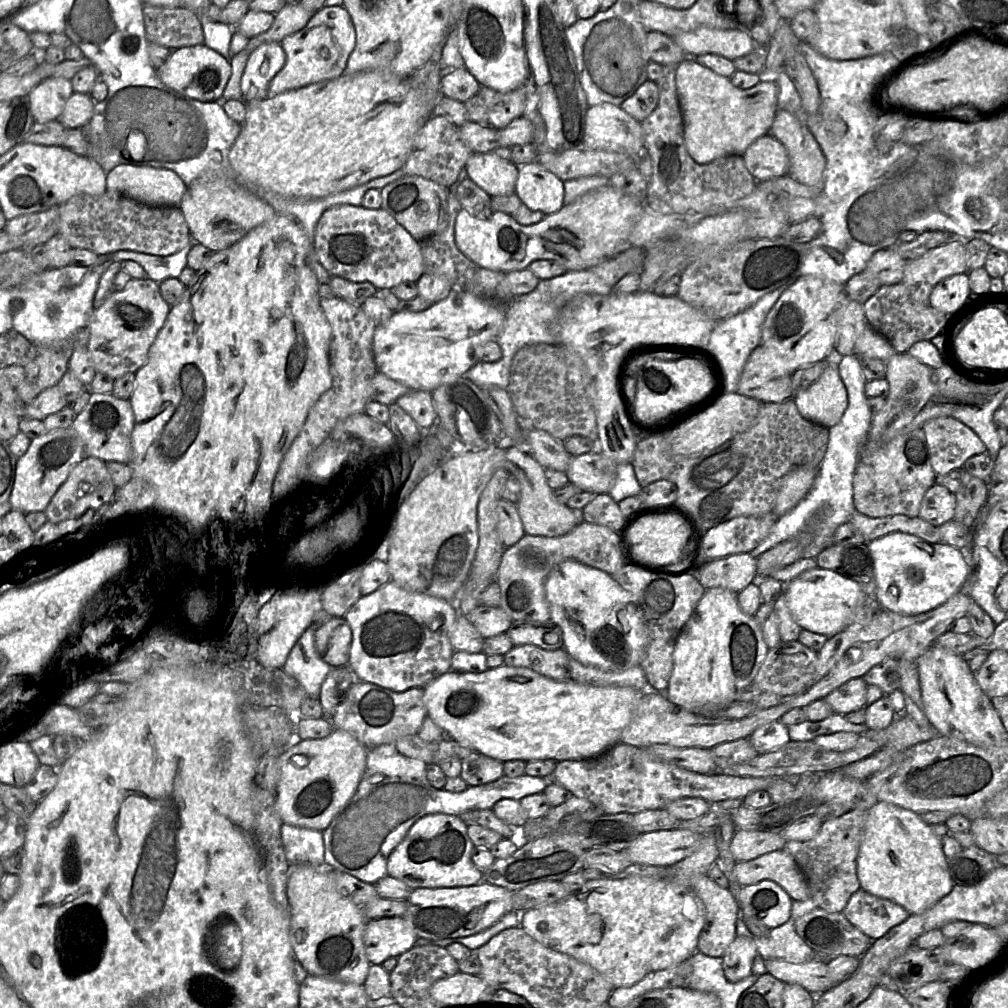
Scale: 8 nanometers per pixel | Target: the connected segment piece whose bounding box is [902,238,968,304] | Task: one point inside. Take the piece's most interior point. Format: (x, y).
(921, 275)

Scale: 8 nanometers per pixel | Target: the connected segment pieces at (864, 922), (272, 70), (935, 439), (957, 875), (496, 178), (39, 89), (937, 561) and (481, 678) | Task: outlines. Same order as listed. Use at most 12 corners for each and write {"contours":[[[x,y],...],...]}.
{"contours":[[[862,888],[842,913],[872,940],[910,916]],[[263,43],[249,56],[242,99],[268,97],[286,63],[281,43]],[[955,418],[922,428],[936,475],[987,452]],[[976,845],[963,848],[948,869],[954,885],[983,882],[1000,863]],[[472,153],[467,177],[491,197],[515,192],[518,167]],[[50,77],[28,94],[34,122],[57,120],[71,80]],[[903,532],[868,543],[882,609],[928,612],[959,593],[964,550]],[[503,665],[424,686],[450,739],[501,762],[593,758],[643,693]]]}

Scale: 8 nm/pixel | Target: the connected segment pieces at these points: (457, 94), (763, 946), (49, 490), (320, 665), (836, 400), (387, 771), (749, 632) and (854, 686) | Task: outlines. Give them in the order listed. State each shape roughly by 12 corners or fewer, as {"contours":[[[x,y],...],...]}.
{"contours":[[[466,68],[442,75],[442,95],[465,103],[478,94]],[[794,901],[790,918],[754,936],[758,955],[752,973],[767,973],[765,960],[801,964],[817,954],[800,938],[795,921],[816,906]],[[72,427],[31,440],[17,461],[12,510],[45,511],[85,457]],[[308,627],[293,646],[283,670],[308,697],[318,698],[332,667],[315,646]],[[826,359],[819,379],[793,397],[804,418],[826,428],[848,407],[838,371]],[[395,744],[369,750],[324,831],[282,825],[289,863],[375,884],[422,817],[492,809],[549,778],[450,792]],[[708,589],[664,694],[712,716],[768,651],[737,593]],[[852,678],[824,700],[845,715],[867,706],[868,684]]]}

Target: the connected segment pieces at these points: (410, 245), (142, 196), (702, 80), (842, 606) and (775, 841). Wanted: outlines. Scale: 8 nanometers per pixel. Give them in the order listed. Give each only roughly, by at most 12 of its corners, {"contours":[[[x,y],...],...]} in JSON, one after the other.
{"contours":[[[382,208],[325,210],[313,249],[331,277],[417,282],[420,242]],[[120,164],[107,191],[179,206],[187,185],[173,170]],[[676,66],[684,142],[699,164],[769,134],[778,86]],[[828,569],[784,585],[805,630],[835,636],[855,621],[866,594]],[[736,830],[730,850],[736,862],[783,849],[780,833]]]}

